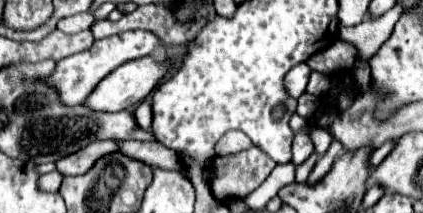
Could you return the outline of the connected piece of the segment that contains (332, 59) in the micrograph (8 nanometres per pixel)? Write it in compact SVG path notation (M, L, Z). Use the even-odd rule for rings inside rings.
M335 41L321 53L311 55L307 65L319 73L335 73L341 69L351 69L355 65L357 49L347 41Z

